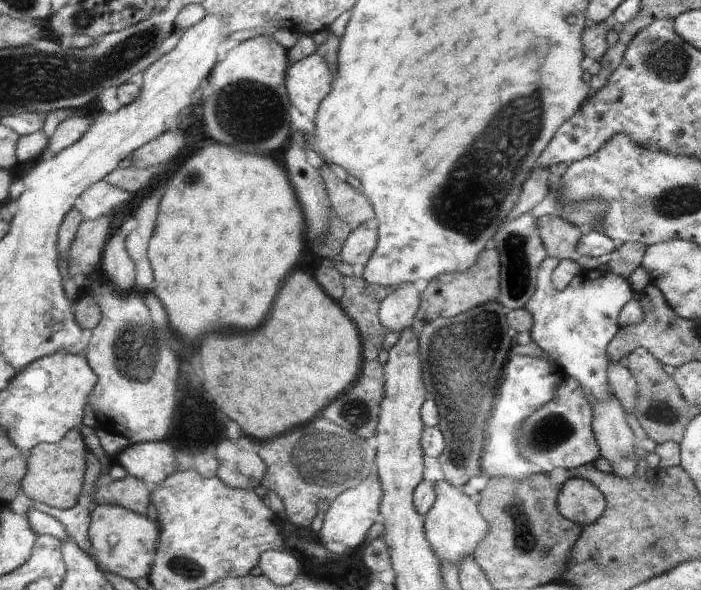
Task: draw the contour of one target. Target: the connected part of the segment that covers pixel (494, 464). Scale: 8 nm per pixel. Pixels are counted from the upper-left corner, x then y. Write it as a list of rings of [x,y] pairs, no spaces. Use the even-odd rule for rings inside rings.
[[[513,355],[504,366],[503,378],[504,382],[498,391],[498,400],[494,404],[494,410],[487,424],[486,454],[480,458],[480,470],[488,477],[508,476],[522,480],[536,470],[532,469],[535,464],[530,464],[524,458],[520,458],[514,432],[534,410],[538,410],[540,406],[544,406],[554,398],[556,388],[562,384],[566,375],[556,363],[544,356]]]

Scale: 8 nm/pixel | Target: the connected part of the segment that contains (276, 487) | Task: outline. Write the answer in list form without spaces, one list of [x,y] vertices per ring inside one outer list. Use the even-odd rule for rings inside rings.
[[[318,416],[314,424],[268,440],[260,448],[260,458],[266,464],[266,474],[260,480],[266,490],[280,496],[288,521],[298,530],[308,529],[318,512],[317,503],[326,500],[329,504],[344,490],[362,484],[362,480],[374,475],[377,449],[348,430]]]

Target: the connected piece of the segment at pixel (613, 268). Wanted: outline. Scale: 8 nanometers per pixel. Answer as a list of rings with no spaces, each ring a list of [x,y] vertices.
[[[636,241],[617,243],[617,247],[611,252],[611,259],[607,262],[608,271],[628,281],[630,273],[641,266],[646,248],[648,245]]]

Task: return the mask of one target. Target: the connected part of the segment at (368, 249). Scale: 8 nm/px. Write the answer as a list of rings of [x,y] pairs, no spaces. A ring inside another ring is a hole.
[[[375,224],[352,228],[342,245],[338,259],[350,266],[364,267],[377,242],[378,232]]]

